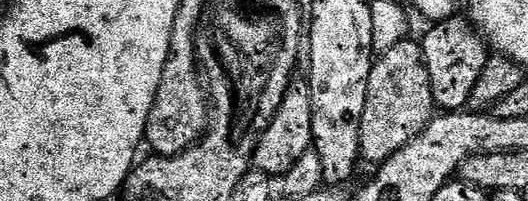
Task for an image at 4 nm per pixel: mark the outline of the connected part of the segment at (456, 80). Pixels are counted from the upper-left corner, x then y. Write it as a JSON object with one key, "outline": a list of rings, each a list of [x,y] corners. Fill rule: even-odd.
{"outline":[[[451,17],[440,22],[433,22],[422,38],[424,64],[430,77],[430,89],[441,112],[459,111],[468,104],[468,97],[478,77],[482,77],[482,69],[486,69],[486,61],[490,58],[490,48],[483,35],[472,26],[467,18]]]}

